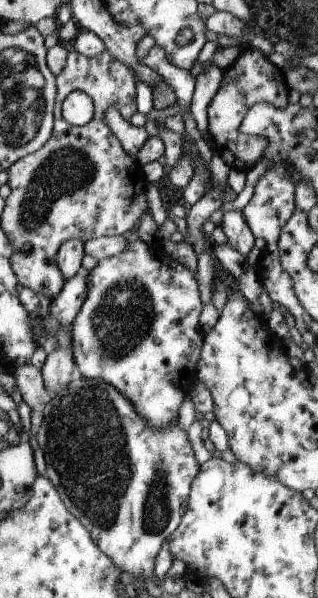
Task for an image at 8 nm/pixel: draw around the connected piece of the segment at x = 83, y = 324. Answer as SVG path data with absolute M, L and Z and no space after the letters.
M135 233L126 235L127 245L126 248L118 255L98 260L96 266L87 273L86 277L86 299L77 311L74 321L70 327L70 345L72 345L73 363L76 364L78 371L82 377L86 379L100 379L104 381L106 385L114 387L118 393L122 394L124 399L128 399L134 406L134 411L142 419L148 427L152 429L162 429L166 427L168 423L177 423L178 421L178 409L182 405L182 399L188 395L190 388L196 383L197 374L197 359L202 347L204 333L200 329L198 324L198 315L202 309L199 298L199 291L197 287L196 279L190 269L186 269L184 265L171 259L163 251L163 245L161 238L156 235L156 239L147 245L140 238L136 237Z

